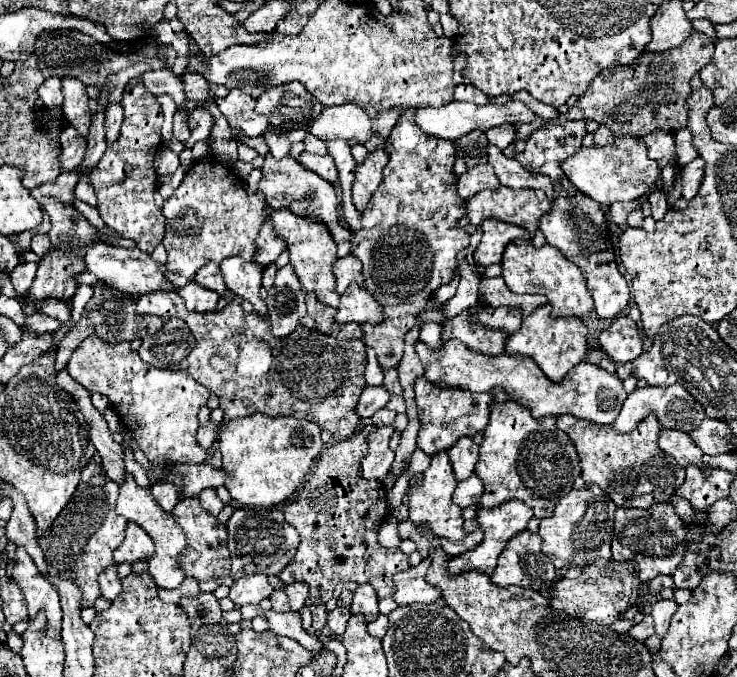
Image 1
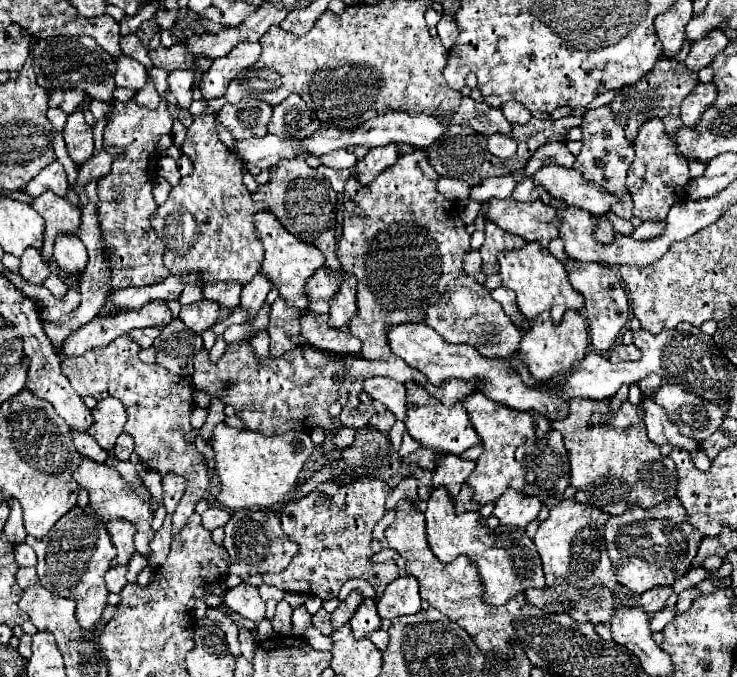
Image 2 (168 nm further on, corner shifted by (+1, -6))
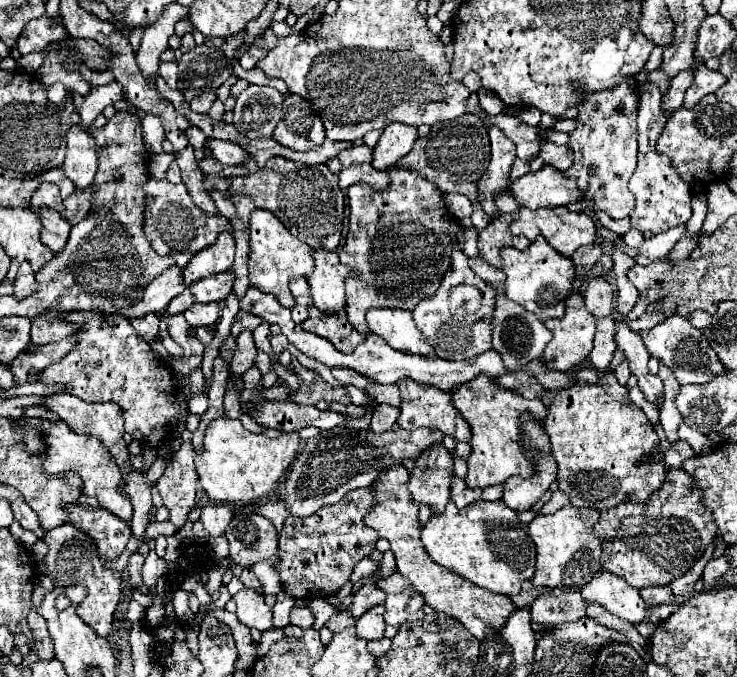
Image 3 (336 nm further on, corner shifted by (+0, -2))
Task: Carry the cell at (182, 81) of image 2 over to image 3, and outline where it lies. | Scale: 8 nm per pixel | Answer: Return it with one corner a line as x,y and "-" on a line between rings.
160,62
160,76
166,80
166,84
170,88
176,88
178,84
178,68
176,68
176,62

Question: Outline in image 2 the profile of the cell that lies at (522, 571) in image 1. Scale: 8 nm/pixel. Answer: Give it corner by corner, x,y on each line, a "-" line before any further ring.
435,488
431,492
431,498
427,502
425,510
425,522
427,522
427,542
433,550
433,554
441,562
451,562
459,554
465,554
473,560
473,564
479,568
479,576
485,588
485,600
489,604
507,604
511,598
515,598
519,592
525,592
527,588
543,588
545,576
543,576
543,564
535,550
535,544
525,534
519,538
507,538
503,534
495,536
487,526
485,518
479,516
479,512
465,512
455,514
453,512
453,498
445,488

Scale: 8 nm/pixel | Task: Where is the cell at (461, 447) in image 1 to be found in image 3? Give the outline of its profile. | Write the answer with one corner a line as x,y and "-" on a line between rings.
432,444
414,462
408,490
416,504
428,504
434,514
442,514
450,500
450,482
454,476
452,454
442,444

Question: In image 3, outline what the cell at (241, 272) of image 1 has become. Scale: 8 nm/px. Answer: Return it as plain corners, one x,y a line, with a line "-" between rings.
222,272
222,274
214,274
202,280
196,280
194,284
190,284
190,292
194,300
200,304
220,302
230,294
232,284
234,284
234,276
230,272

